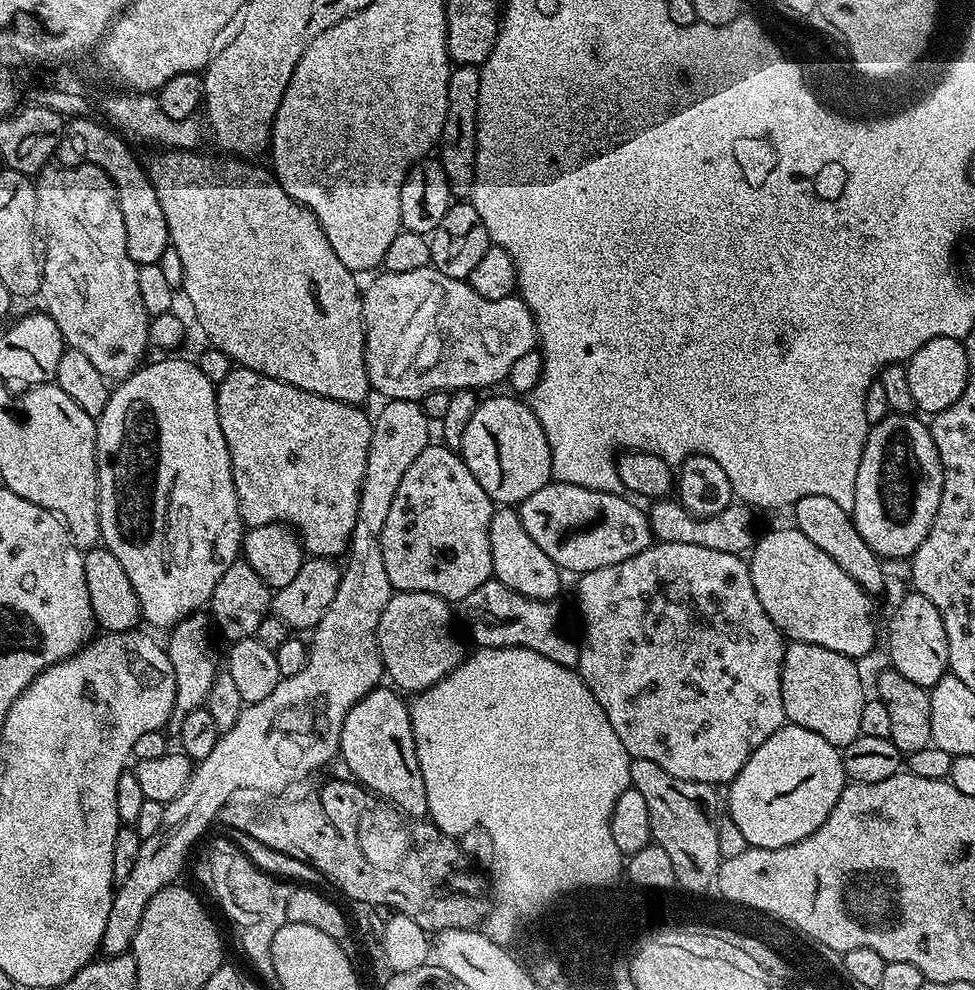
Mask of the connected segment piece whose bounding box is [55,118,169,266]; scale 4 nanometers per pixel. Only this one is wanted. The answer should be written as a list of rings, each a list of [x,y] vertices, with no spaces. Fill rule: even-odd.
[[[72,118],[64,125],[64,134],[55,159],[65,168],[79,164],[98,166],[114,182],[118,202],[122,210],[122,222],[126,222],[126,250],[135,264],[158,264],[162,252],[169,246],[166,214],[158,202],[149,176],[149,169],[128,149],[129,141],[107,123],[99,124],[95,118]]]

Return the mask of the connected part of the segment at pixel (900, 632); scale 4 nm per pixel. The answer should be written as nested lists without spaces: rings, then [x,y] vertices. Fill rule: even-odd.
[[[912,590],[909,593],[901,598],[888,624],[888,656],[892,659],[891,667],[902,674],[902,678],[910,678],[910,682],[931,690],[949,671],[946,630],[938,606],[921,592]]]

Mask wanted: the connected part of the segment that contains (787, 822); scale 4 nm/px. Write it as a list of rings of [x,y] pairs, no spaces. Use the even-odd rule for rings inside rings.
[[[785,723],[750,754],[746,766],[727,785],[727,815],[753,848],[790,846],[805,840],[826,822],[845,783],[841,749],[814,734],[814,730]]]

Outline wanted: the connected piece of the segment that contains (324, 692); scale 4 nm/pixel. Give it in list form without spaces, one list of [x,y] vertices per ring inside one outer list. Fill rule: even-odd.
[[[388,400],[385,405],[374,416],[366,474],[360,487],[358,518],[342,564],[338,594],[334,594],[334,602],[330,602],[326,614],[322,614],[322,622],[311,629],[312,640],[308,644],[306,666],[302,666],[299,674],[283,677],[278,686],[274,686],[274,694],[262,698],[262,702],[245,706],[242,714],[238,714],[238,722],[234,722],[234,726],[230,726],[230,730],[221,735],[214,751],[195,765],[182,794],[165,804],[162,826],[158,826],[154,834],[143,837],[138,858],[134,861],[134,870],[130,870],[129,876],[119,881],[112,893],[110,915],[106,917],[106,930],[102,930],[100,943],[100,952],[105,957],[120,958],[131,949],[134,934],[138,934],[138,922],[142,922],[142,914],[146,906],[150,906],[150,898],[154,898],[154,894],[158,894],[158,890],[166,885],[177,883],[181,879],[180,871],[188,860],[188,851],[199,842],[200,835],[212,823],[217,823],[220,811],[235,797],[232,796],[235,792],[284,792],[291,784],[326,767],[332,759],[335,761],[340,751],[342,722],[346,722],[346,714],[359,700],[366,698],[366,694],[381,687],[386,673],[378,646],[378,622],[382,618],[382,610],[386,610],[386,602],[390,602],[394,595],[390,574],[386,574],[386,561],[382,559],[382,530],[390,515],[394,494],[398,494],[398,482],[402,482],[402,477],[406,475],[406,470],[410,470],[414,458],[418,458],[418,454],[422,454],[422,450],[430,443],[430,421],[424,412],[423,403],[414,400]]]

